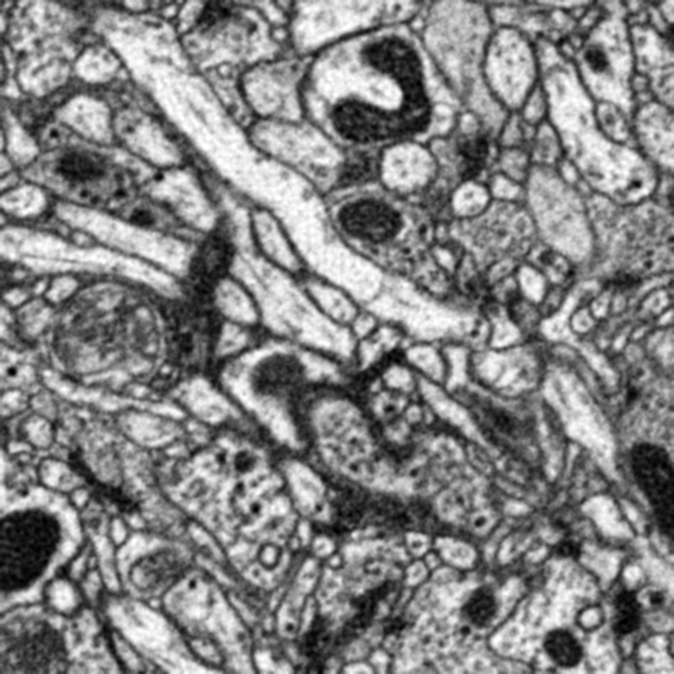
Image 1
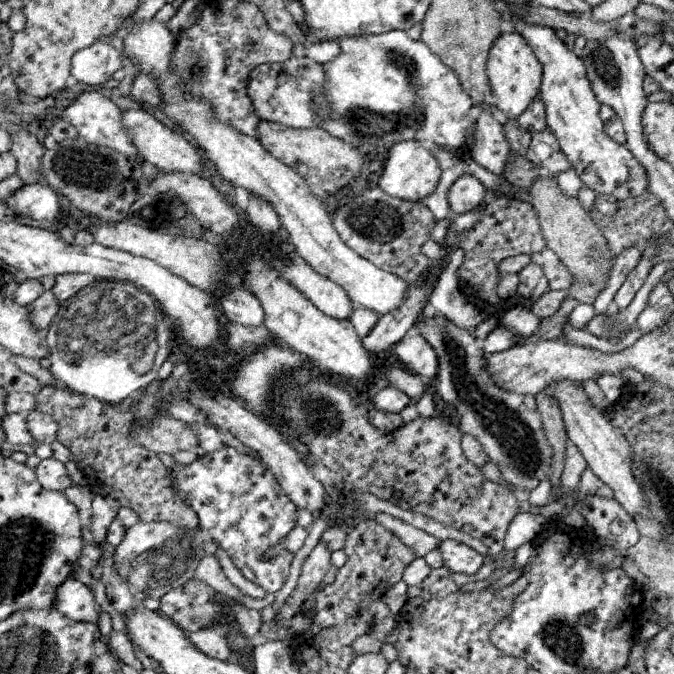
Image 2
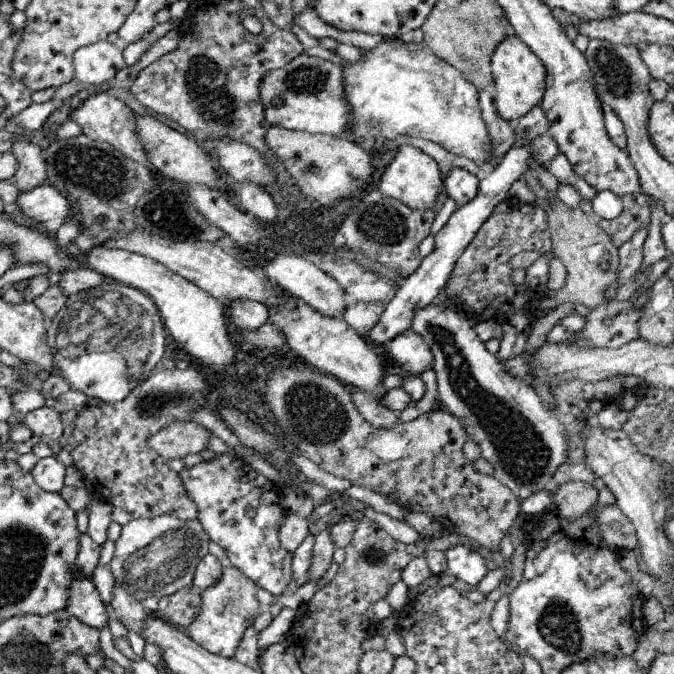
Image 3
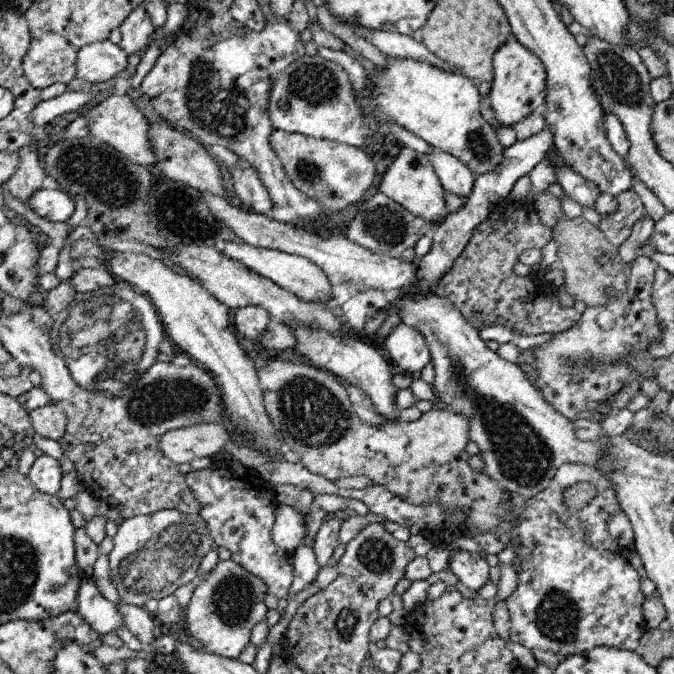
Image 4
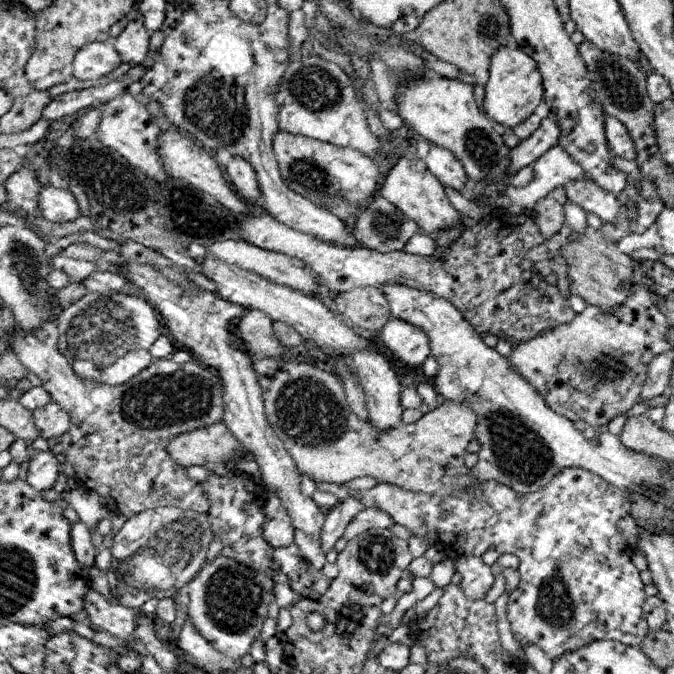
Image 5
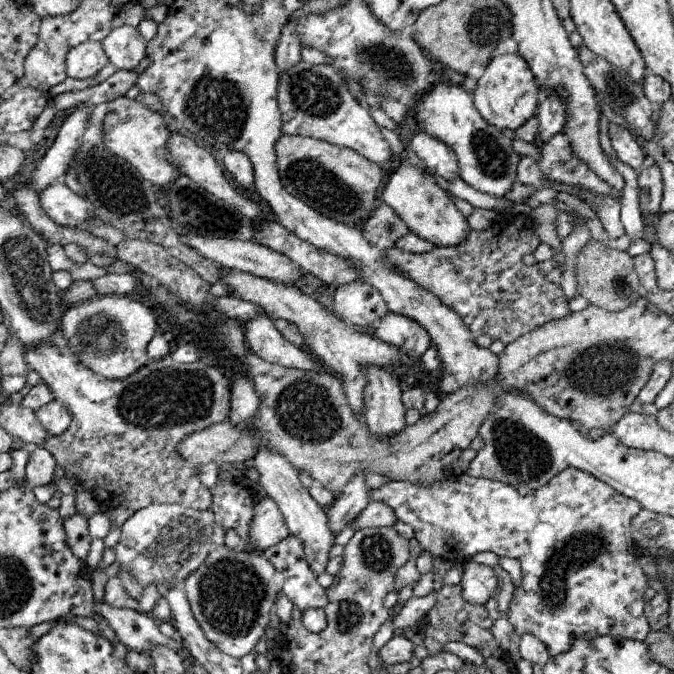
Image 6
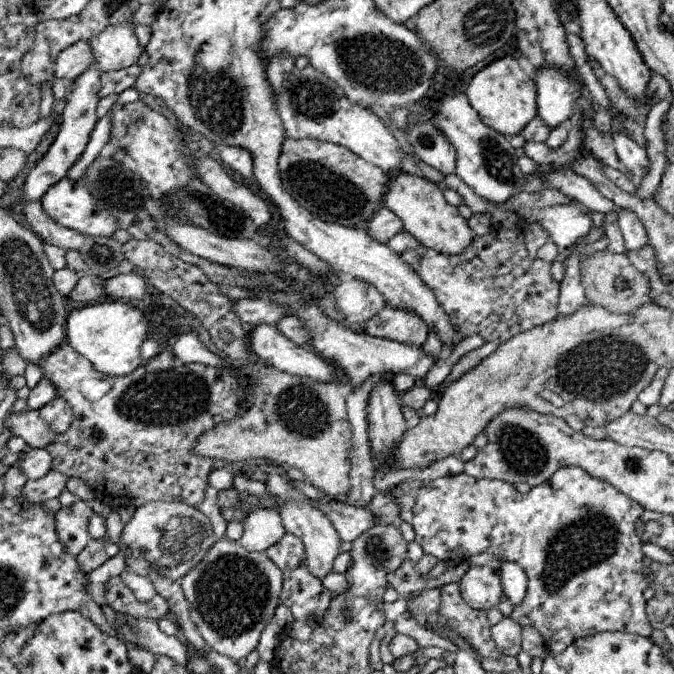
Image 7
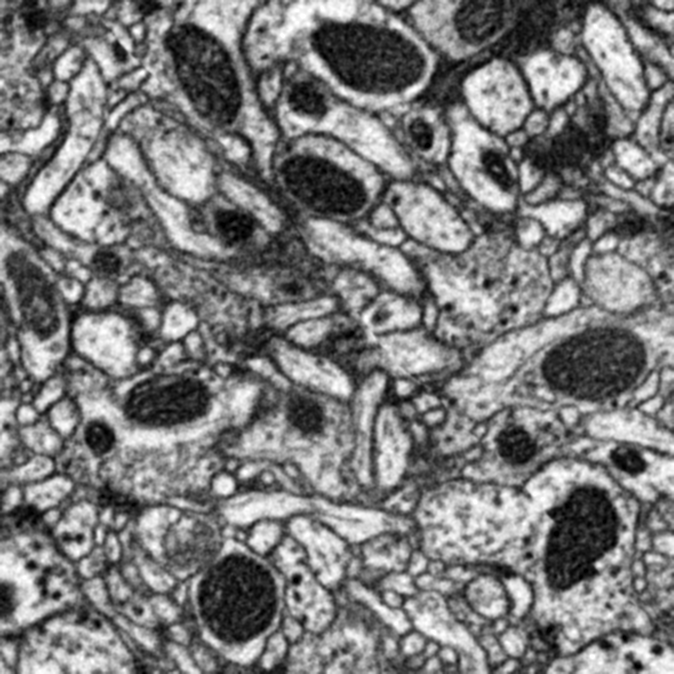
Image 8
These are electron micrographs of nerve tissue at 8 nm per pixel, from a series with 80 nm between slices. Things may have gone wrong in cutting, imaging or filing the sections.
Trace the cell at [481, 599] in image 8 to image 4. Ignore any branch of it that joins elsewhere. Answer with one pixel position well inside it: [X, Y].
[470, 568]

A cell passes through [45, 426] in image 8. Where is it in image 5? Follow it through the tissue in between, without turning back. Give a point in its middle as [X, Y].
[19, 420]

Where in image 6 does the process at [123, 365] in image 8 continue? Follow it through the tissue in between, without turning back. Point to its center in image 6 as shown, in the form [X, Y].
[110, 335]

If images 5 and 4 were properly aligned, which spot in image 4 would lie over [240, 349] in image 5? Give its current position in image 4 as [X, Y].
[240, 349]

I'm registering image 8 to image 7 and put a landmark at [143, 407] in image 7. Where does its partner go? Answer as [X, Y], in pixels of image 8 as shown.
[148, 412]

